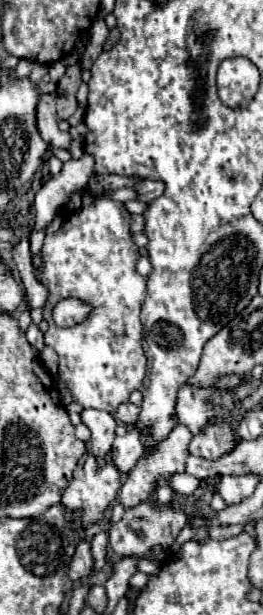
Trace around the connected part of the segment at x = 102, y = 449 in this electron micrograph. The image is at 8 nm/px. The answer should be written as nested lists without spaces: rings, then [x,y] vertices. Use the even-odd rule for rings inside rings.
[[[84,409],[80,413],[82,423],[92,431],[92,453],[98,457],[100,465],[104,465],[104,457],[110,453],[112,441],[114,441],[114,429],[116,421],[110,413],[100,411],[100,409]]]

